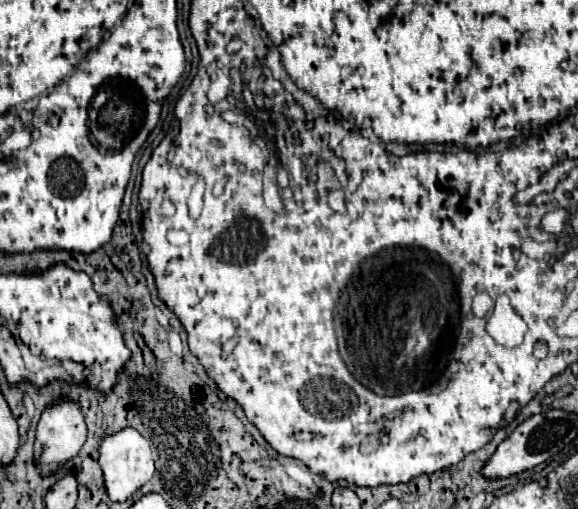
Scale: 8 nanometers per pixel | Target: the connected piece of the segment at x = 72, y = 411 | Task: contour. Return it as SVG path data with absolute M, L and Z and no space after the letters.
M60 396L60 400L56 404L46 406L46 410L42 412L40 422L38 422L36 442L34 442L34 454L36 454L36 460L42 468L42 472L44 474L56 472L66 460L74 458L80 452L80 448L84 446L86 436L88 436L86 420L84 420L84 414L82 414L82 408L78 402L70 400L68 396Z

